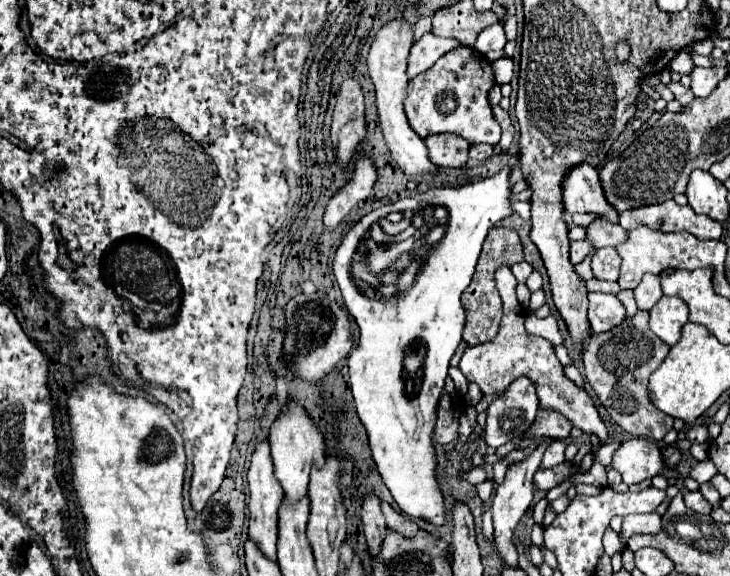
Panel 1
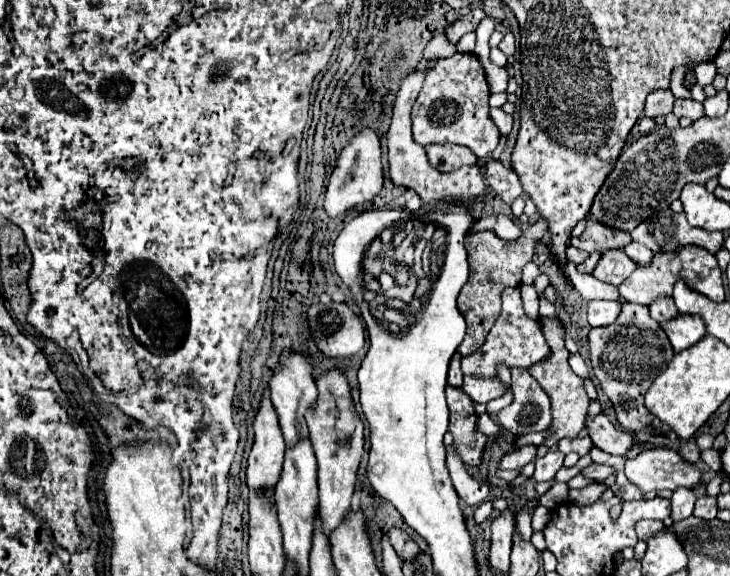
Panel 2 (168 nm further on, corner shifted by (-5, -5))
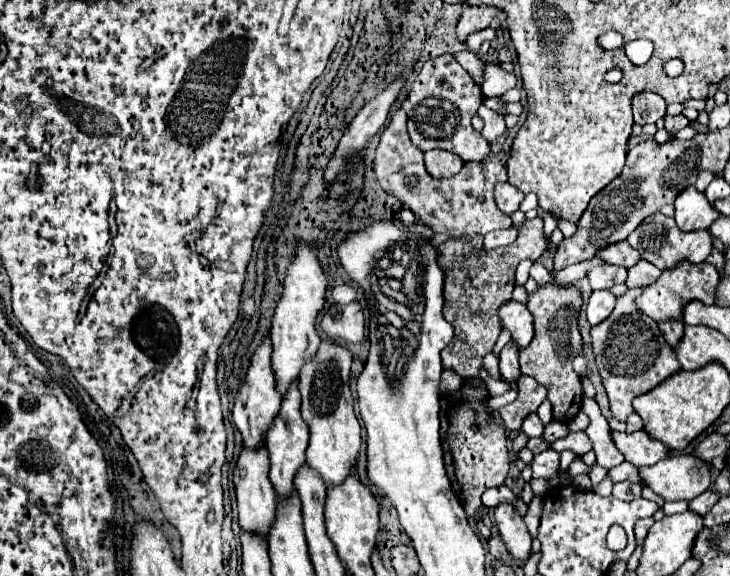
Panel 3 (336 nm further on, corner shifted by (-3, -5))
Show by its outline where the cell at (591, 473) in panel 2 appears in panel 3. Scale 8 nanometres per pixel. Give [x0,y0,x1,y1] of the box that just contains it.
[608,461,640,483]

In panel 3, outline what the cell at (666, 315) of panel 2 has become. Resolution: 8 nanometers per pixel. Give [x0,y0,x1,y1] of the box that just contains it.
[660,321,684,347]

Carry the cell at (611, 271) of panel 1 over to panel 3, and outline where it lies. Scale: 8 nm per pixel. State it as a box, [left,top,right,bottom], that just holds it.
[588,263,628,289]

